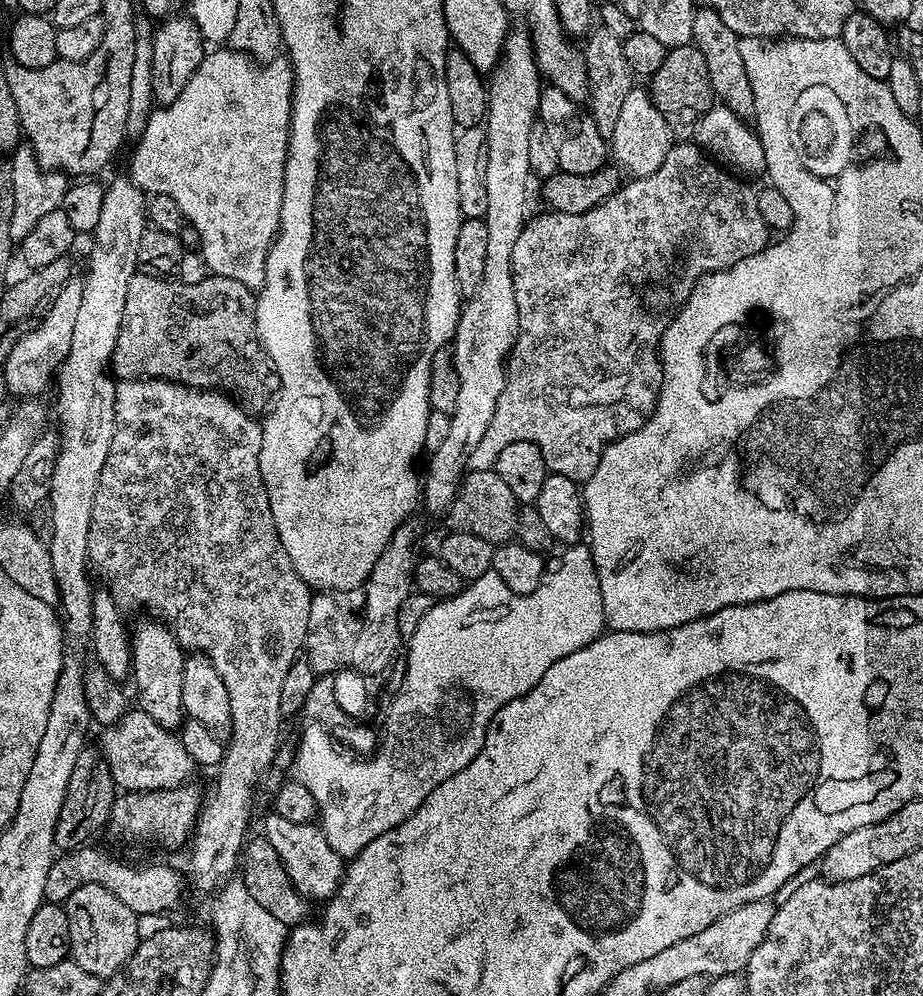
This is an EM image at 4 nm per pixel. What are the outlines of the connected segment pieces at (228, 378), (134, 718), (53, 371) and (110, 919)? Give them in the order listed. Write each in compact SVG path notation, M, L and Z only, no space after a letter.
M141 272L132 276L130 286L126 286L126 310L122 314L122 326L118 330L118 342L112 355L110 368L120 380L142 380L145 378L172 380L176 384L185 384L188 388L219 390L231 396L249 414L263 413L273 403L274 397L280 390L280 376L273 368L272 361L265 357L264 348L260 344L260 336L256 333L256 296L249 288L242 286L242 282L234 282L234 278L222 278L211 274L197 284L184 284L178 278L147 276Z
M129 710L117 724L109 724L98 741L100 752L110 766L110 774L114 778L117 789L124 792L153 792L159 788L181 788L183 784L193 779L192 771L197 771L198 765L194 758L186 752L186 746L182 746L179 735L171 728L158 726L150 714L139 710Z
M73 274L47 305L48 317L37 328L30 329L24 337L21 335L2 362L2 375L6 378L6 386L13 397L40 398L47 388L49 391L54 377L59 373L60 364L66 354L70 354L70 341L74 335L74 322L78 319L83 289L83 279Z
M83 884L70 894L63 906L70 922L70 959L82 966L82 970L90 970L90 974L101 978L112 976L140 945L141 921L136 913L102 886Z

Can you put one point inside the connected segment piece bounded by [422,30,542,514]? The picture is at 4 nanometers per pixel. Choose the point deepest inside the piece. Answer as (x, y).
(487, 327)

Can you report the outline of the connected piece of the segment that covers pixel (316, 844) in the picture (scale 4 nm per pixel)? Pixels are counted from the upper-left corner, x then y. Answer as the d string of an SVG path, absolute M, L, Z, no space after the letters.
M269 814L264 820L262 835L274 850L278 850L278 858L282 858L282 866L286 866L286 874L301 896L320 900L319 902L331 900L340 888L340 881L344 879L346 864L336 853L334 846L326 842L323 830L315 823L290 822L281 816Z

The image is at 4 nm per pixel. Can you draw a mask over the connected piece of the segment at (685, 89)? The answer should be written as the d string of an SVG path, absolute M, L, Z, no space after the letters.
M683 44L665 51L664 61L658 71L650 77L652 105L666 118L673 137L688 138L700 123L700 119L714 106L714 93L710 86L710 74L706 70L706 58L695 44Z

